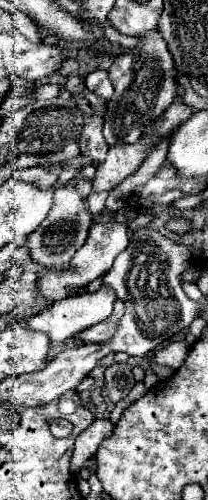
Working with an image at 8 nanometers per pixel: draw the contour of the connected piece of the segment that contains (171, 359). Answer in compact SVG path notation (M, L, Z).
M170 342L168 346L164 346L162 350L158 350L154 354L154 362L178 370L184 364L186 354L188 354L188 344L186 342Z

